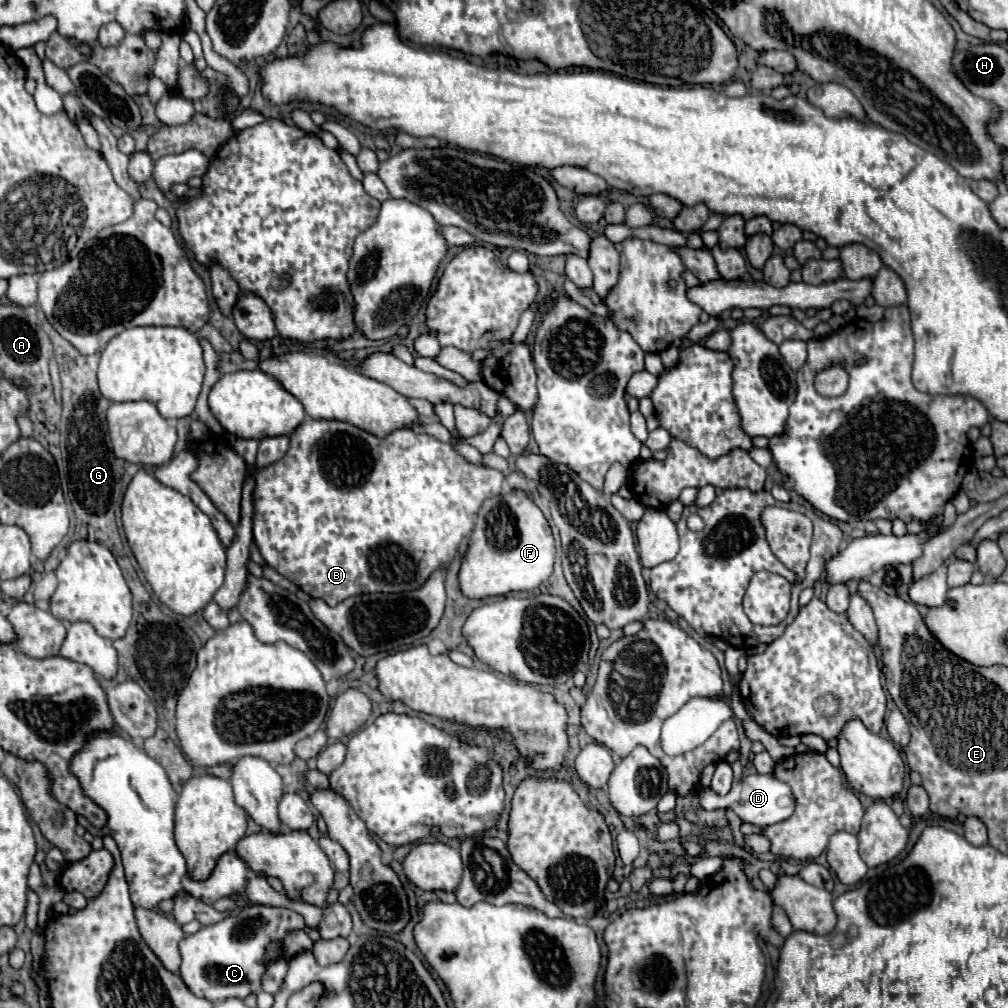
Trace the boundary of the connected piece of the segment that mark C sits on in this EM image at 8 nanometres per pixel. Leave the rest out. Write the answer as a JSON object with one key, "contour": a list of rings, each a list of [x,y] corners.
{"contour":[[[262,904],[240,908],[222,922],[202,926],[196,934],[184,936],[180,940],[180,978],[190,988],[190,992],[210,1002],[246,998],[250,992],[260,990],[260,980],[266,970],[266,966],[260,964],[260,958],[264,956],[266,944],[270,940],[284,940],[286,934],[292,930],[302,930],[304,926],[304,918],[294,910],[270,908]]]}

